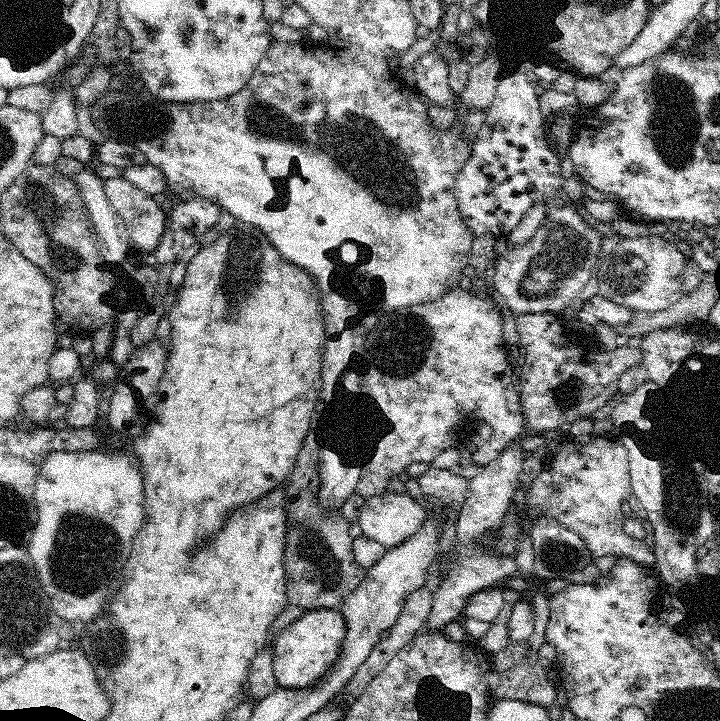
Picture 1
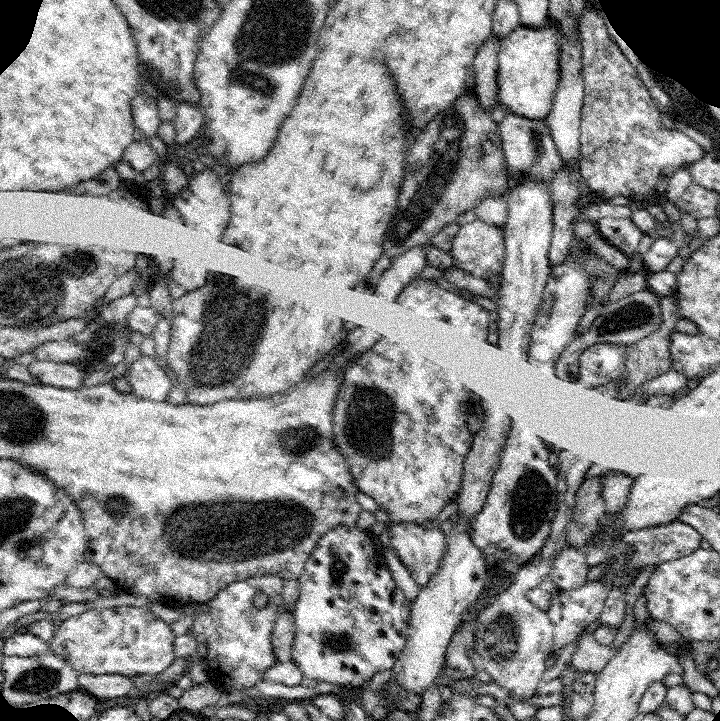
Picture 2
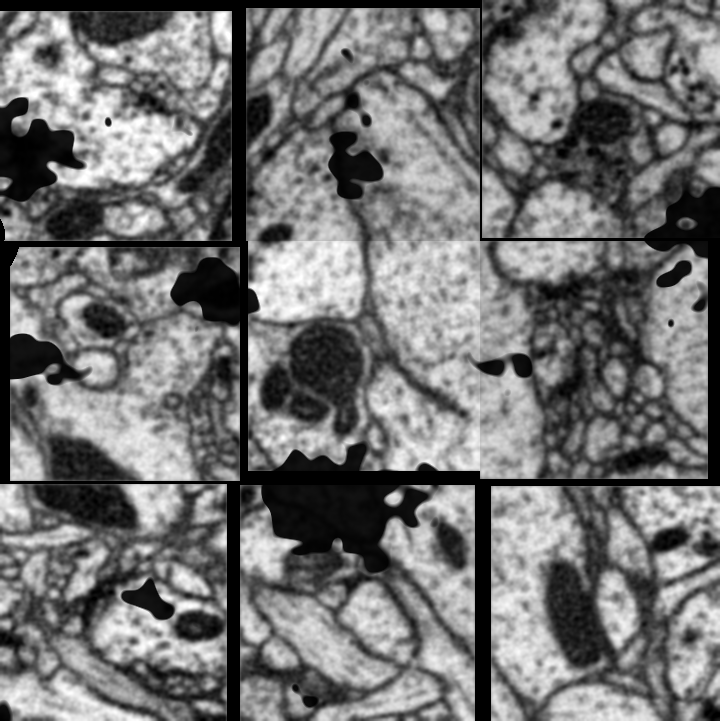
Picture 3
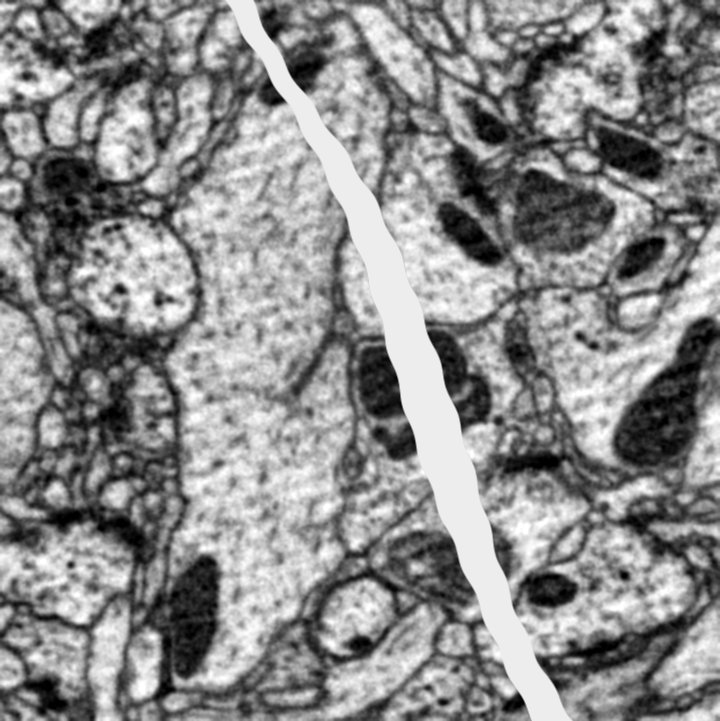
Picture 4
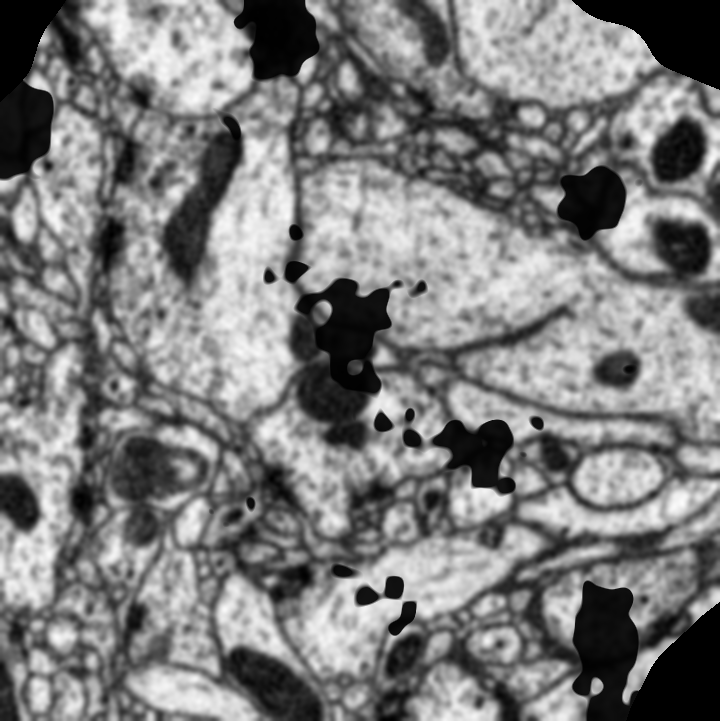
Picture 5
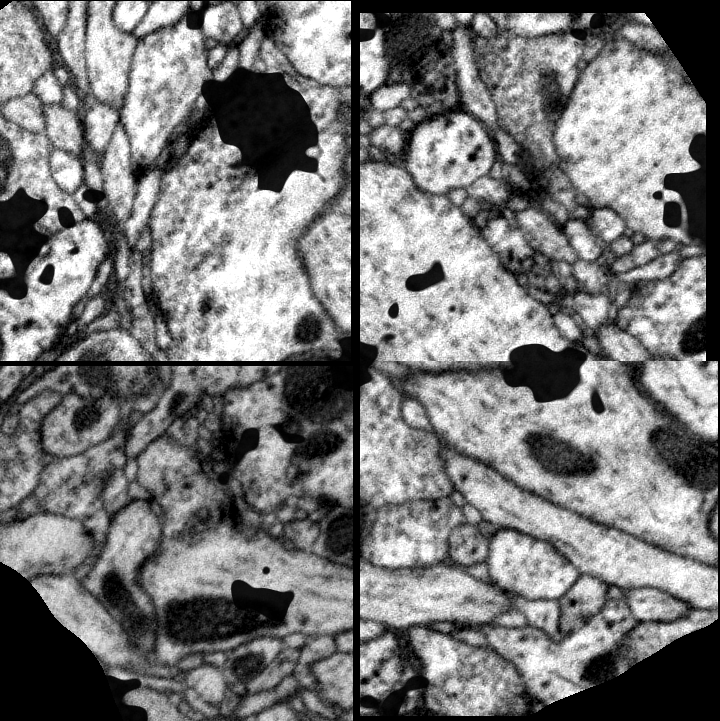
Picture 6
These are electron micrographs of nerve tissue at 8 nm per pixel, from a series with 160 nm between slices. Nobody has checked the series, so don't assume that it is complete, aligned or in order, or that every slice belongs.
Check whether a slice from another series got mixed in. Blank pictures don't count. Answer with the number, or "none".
none

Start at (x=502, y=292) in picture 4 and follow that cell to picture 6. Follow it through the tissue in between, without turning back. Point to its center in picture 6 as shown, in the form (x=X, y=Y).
(x=233, y=294)

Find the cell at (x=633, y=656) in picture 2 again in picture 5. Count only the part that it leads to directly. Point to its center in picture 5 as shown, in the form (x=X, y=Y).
(x=165, y=688)

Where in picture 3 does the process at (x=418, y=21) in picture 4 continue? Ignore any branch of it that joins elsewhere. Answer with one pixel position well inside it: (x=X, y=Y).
(x=272, y=28)

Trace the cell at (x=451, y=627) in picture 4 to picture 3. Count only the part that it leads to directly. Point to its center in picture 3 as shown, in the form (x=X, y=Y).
(x=276, y=655)

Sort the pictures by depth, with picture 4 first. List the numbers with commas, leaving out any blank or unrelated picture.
4, 3, 6, 5, 1, 2

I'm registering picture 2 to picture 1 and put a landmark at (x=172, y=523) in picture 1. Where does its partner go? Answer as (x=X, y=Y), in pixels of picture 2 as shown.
(x=328, y=102)

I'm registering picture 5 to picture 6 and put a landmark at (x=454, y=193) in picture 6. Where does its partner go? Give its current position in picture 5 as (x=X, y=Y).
(x=381, y=151)

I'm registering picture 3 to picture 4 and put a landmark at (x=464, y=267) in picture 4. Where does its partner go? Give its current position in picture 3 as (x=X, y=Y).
(x=266, y=278)

